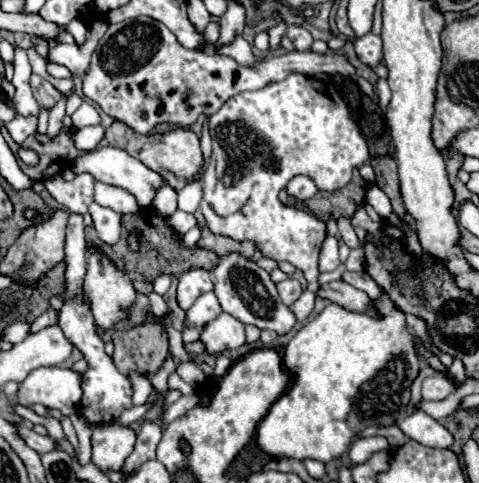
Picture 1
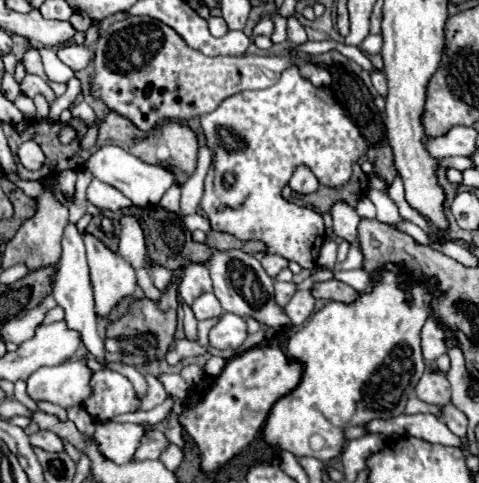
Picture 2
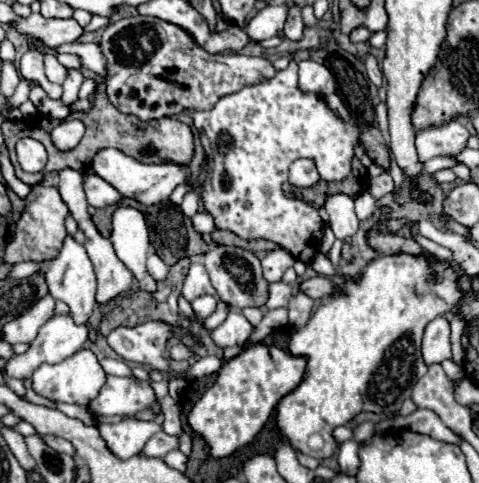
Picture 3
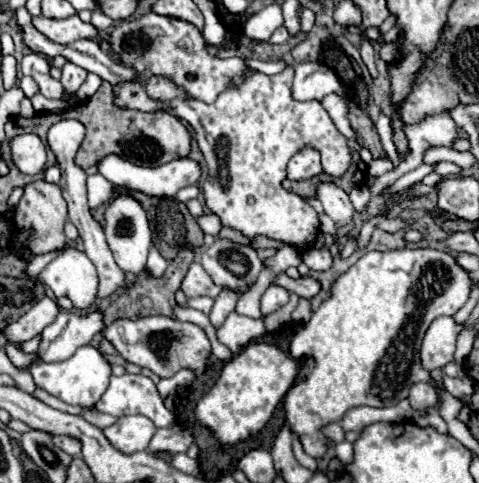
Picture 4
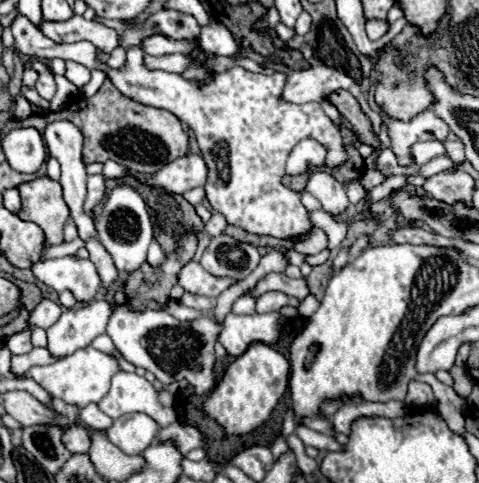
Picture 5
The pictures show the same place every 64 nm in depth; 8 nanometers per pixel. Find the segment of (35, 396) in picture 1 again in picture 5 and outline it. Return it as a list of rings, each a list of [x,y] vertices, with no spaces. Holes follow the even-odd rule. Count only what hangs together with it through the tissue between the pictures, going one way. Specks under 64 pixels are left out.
[[[92,346],[76,350],[72,356],[66,356],[50,366],[34,366],[28,370],[28,376],[32,376],[48,394],[62,398],[68,404],[76,404],[78,408],[84,408],[90,402],[100,402],[110,388],[112,376],[120,370],[118,358],[106,352],[100,352]]]

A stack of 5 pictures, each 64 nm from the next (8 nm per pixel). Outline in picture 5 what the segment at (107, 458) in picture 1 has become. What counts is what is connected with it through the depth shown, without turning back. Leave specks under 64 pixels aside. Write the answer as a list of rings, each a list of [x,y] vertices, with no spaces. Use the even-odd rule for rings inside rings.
[[[124,414],[108,430],[108,440],[124,454],[140,454],[158,434],[160,426],[148,414]]]

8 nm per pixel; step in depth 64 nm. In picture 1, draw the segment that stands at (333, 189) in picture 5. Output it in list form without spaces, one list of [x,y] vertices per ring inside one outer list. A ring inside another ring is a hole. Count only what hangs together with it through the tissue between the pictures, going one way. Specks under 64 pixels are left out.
[[[340,216],[340,220],[336,220],[336,222],[338,222],[338,232],[340,232],[342,240],[346,242],[346,246],[358,248],[360,242],[358,242],[356,232],[354,232],[354,228],[352,228],[352,218],[350,218],[350,216]]]

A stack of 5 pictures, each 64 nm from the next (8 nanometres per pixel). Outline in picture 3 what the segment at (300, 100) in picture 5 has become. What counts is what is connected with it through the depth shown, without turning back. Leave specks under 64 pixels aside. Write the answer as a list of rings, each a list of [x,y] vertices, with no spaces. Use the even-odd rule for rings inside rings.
[[[302,60],[298,66],[298,88],[302,92],[312,92],[318,96],[328,96],[336,92],[334,76],[326,66],[312,60]]]

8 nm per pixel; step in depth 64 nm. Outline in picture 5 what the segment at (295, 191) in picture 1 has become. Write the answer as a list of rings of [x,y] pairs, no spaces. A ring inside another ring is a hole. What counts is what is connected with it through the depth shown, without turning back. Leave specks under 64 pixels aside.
[[[300,140],[300,144],[296,144],[296,148],[292,148],[290,156],[288,156],[288,164],[286,164],[286,174],[302,174],[302,172],[310,172],[316,166],[322,166],[326,160],[328,148],[324,148],[324,144],[320,144],[318,140]]]

